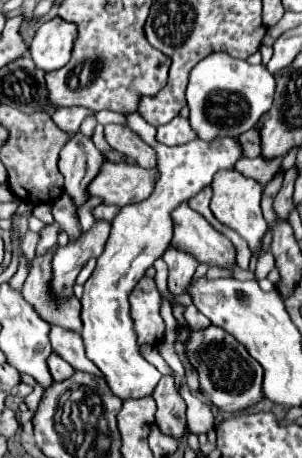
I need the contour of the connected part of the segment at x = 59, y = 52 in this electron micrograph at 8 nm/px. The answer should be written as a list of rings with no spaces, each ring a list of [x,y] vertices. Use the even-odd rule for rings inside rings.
[[[53,17],[37,29],[29,53],[39,69],[55,71],[69,63],[75,39],[77,27],[61,17]]]

